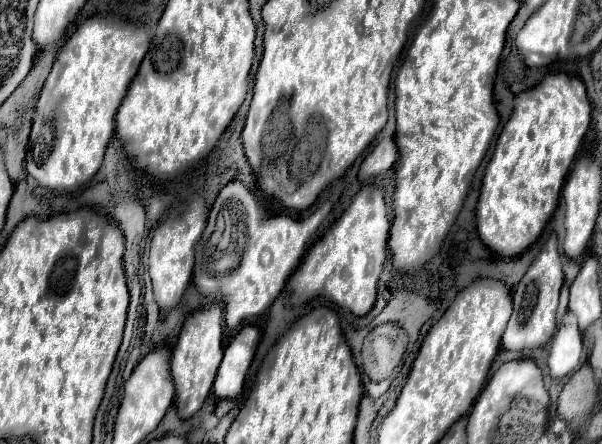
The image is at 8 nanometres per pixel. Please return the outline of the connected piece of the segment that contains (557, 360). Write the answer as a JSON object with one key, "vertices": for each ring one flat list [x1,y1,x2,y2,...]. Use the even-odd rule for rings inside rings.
{"vertices":[[567,312,551,342,551,352,547,360,551,376,555,380,569,378,579,368,581,352,583,352,583,340,581,330,577,326,577,318,575,314]]}

